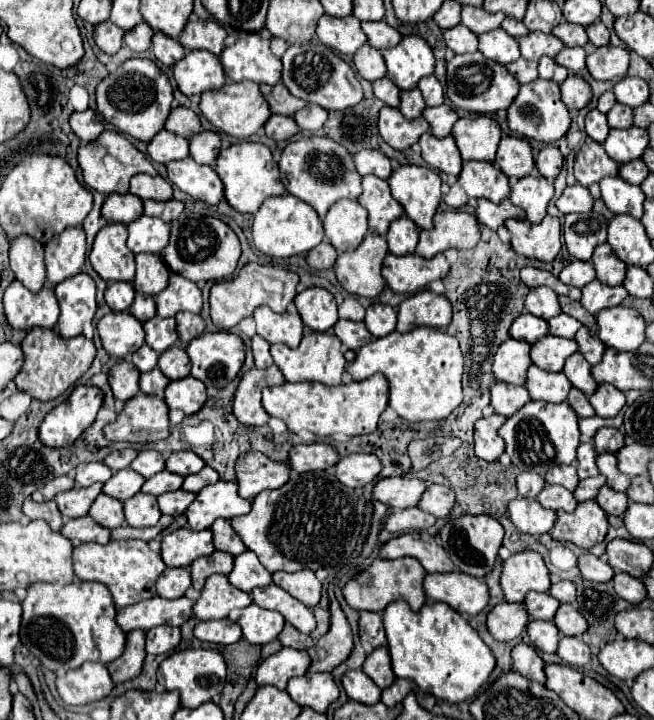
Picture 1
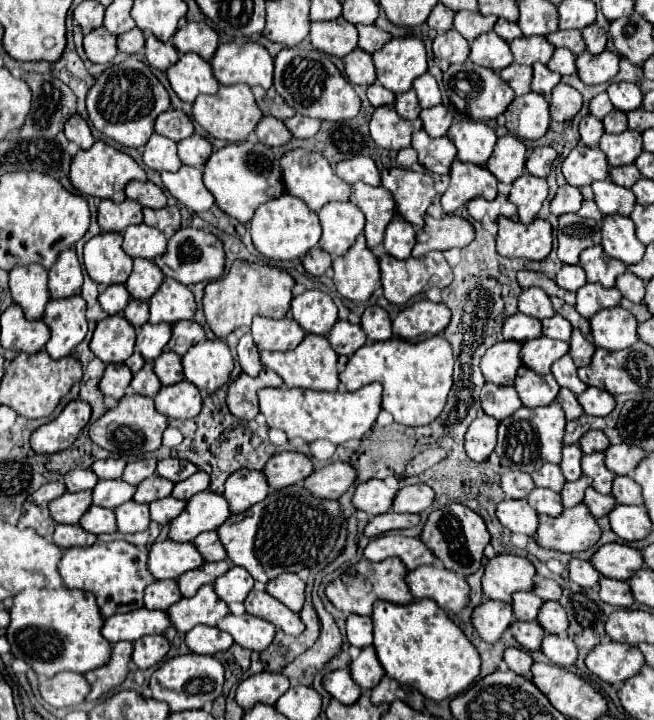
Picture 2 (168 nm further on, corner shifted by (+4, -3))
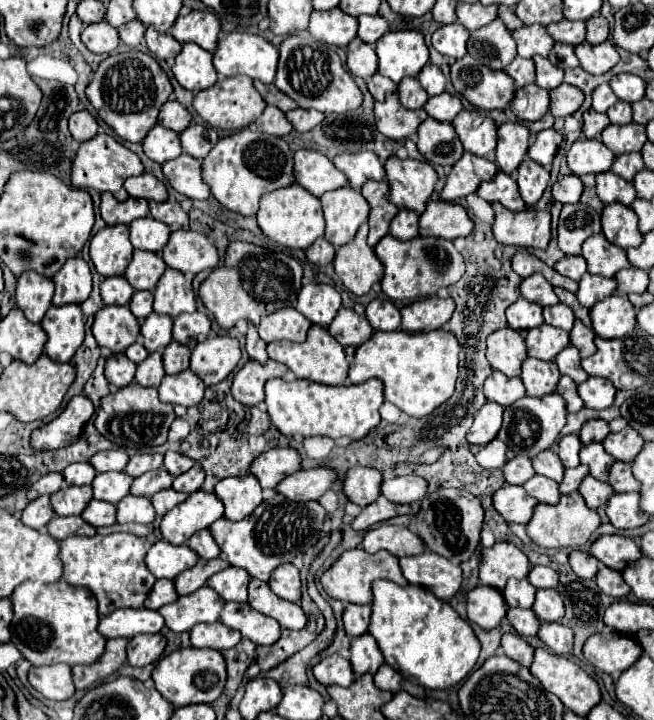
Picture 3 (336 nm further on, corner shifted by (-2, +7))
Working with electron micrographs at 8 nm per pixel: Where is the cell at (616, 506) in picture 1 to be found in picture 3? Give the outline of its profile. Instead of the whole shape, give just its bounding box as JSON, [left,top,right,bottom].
[578,474,612,510]

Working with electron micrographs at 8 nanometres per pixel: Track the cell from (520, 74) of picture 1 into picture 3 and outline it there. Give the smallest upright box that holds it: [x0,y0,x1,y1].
[506,56,534,88]

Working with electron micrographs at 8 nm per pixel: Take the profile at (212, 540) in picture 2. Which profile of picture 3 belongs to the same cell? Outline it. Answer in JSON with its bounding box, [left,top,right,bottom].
[188,530,220,560]

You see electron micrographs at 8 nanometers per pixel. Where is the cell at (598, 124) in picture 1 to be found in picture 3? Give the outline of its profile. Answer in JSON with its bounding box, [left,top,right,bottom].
[582,108,610,138]

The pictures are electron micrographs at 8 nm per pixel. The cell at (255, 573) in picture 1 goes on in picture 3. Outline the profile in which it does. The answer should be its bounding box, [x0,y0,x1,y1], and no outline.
[206,568,250,602]

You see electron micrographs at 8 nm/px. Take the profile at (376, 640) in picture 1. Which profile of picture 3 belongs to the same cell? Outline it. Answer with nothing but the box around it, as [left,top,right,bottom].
[342,604,370,638]

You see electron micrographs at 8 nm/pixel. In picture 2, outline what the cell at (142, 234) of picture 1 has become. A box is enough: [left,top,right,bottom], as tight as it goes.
[124,224,166,260]

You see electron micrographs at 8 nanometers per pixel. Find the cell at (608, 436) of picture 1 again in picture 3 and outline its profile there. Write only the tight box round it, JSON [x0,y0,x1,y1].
[580,420,610,444]

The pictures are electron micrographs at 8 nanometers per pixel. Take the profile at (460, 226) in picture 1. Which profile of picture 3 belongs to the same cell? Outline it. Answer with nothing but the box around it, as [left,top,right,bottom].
[418,200,474,240]

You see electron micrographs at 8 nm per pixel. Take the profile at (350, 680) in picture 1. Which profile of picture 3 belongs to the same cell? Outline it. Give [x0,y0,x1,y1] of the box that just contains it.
[312,654,354,686]

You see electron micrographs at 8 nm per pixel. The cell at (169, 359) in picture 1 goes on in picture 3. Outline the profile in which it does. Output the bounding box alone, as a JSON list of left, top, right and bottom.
[162,340,190,374]

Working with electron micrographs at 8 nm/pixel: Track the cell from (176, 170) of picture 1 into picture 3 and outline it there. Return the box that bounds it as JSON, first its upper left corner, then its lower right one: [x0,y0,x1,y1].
[164,154,210,200]

